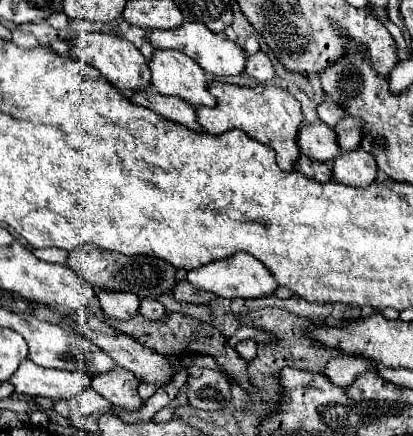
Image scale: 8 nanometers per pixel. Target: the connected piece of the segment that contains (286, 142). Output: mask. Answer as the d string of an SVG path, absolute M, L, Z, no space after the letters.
M209 81L209 93L217 99L215 107L199 105L195 107L197 121L203 131L211 135L219 135L227 129L241 129L249 137L271 145L271 149L277 155L277 165L283 171L295 169L295 155L299 153L299 147L295 143L295 135L299 129L299 123L303 123L299 101L281 85L257 85L257 87L245 87L245 85L231 85L223 81Z

